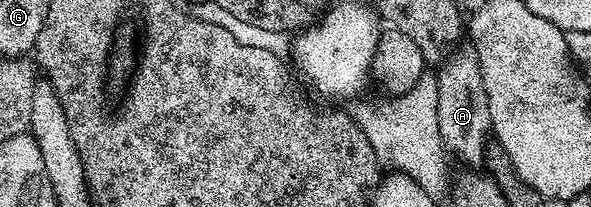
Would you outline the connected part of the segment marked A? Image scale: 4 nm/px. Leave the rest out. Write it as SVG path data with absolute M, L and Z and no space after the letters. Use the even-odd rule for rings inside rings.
M472 47L460 49L446 56L437 73L439 135L445 140L445 148L452 156L454 153L459 160L466 161L469 167L477 167L482 164L485 149L491 144L491 107L487 103L487 91L483 87L477 52Z

